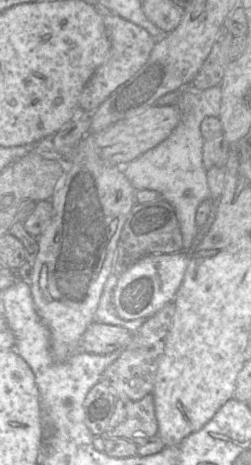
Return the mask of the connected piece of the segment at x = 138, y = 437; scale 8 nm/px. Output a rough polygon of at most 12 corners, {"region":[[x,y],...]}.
{"region":[[153,395],[118,397],[105,436],[158,437]]}

